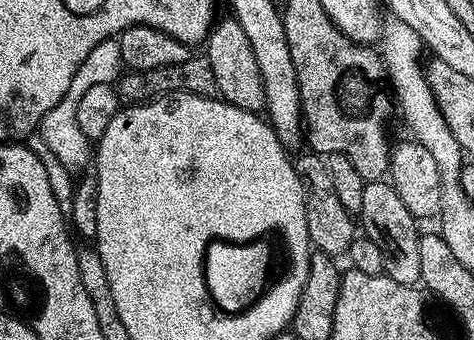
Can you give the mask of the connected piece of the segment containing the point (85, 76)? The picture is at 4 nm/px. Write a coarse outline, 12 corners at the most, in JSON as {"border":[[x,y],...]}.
{"border":[[119,40],[98,43],[38,137],[62,168],[89,168],[94,145],[78,127],[89,87],[122,72]]}

